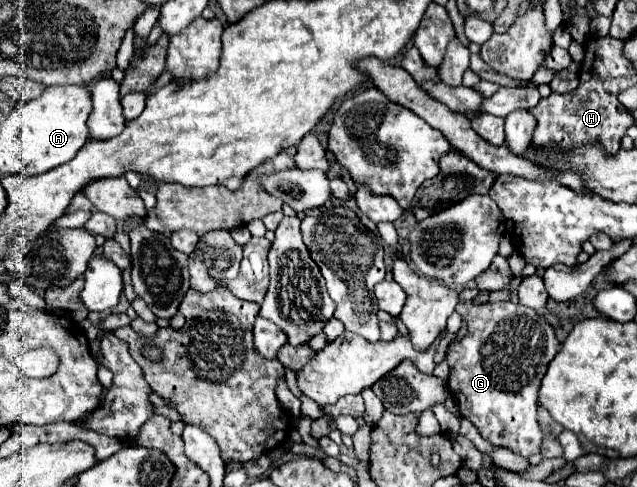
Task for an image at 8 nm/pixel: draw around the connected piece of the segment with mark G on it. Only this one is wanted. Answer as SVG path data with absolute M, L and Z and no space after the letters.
M462 301L456 305L456 311L464 321L468 321L466 337L448 347L448 387L452 397L460 401L460 415L470 419L478 427L480 435L490 443L528 459L540 451L542 443L542 429L538 427L538 389L550 361L560 349L556 329L550 327L550 323L546 323L546 319L542 319L542 315L534 313L530 307L510 301L494 305L474 305L472 301Z

